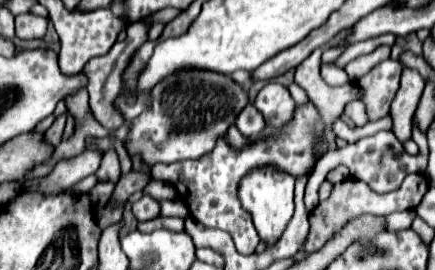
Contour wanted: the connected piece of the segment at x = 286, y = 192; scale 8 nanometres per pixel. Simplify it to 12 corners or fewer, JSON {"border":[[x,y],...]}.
{"border":[[277,170],[249,172],[239,200],[267,244],[293,218],[295,178]]}

